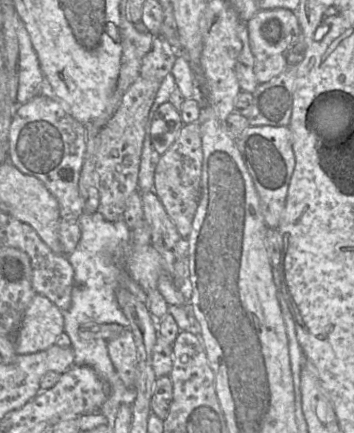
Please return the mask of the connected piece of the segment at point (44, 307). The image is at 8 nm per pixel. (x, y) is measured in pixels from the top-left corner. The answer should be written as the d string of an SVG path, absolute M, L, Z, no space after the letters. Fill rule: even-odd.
M34 296L13 337L16 353L33 354L55 345L57 338L65 332L64 314L65 312L45 296Z

